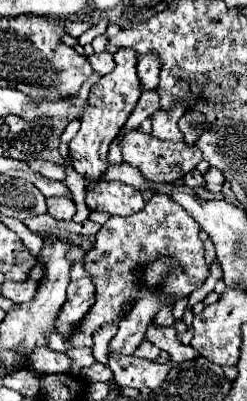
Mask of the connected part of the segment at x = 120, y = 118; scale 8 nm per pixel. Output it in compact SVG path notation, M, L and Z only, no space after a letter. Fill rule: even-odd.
M122 48L114 54L114 62L116 62L116 68L102 76L90 90L90 96L88 96L88 108L84 110L80 122L80 130L78 134L72 138L72 142L68 144L70 146L70 160L72 160L72 166L76 168L76 172L80 172L82 176L88 176L92 180L100 180L102 172L108 168L108 162L106 162L106 154L108 154L108 148L112 144L112 140L120 134L120 128L124 126L124 122L128 120L130 112L134 110L140 94L142 94L142 86L140 86L140 80L136 76L136 52L130 48Z

